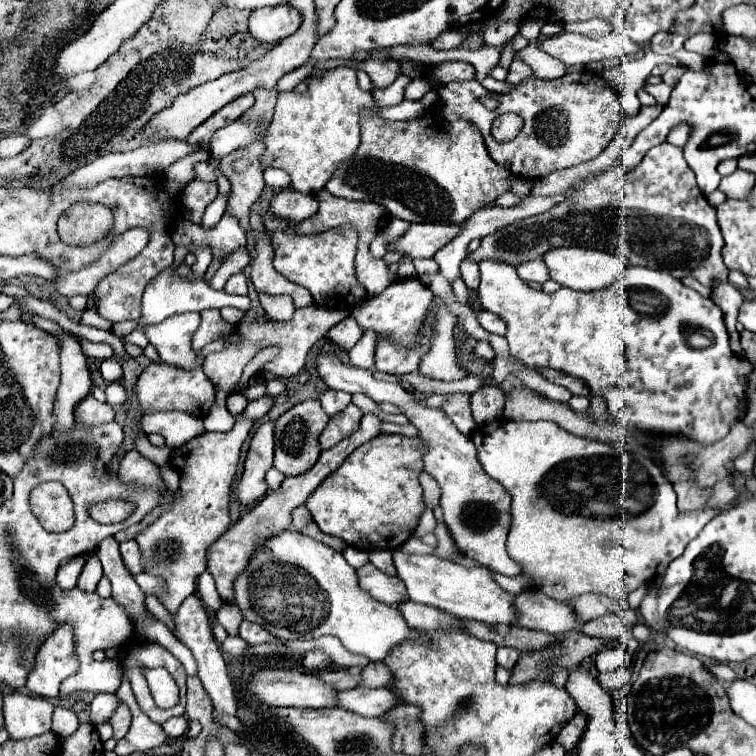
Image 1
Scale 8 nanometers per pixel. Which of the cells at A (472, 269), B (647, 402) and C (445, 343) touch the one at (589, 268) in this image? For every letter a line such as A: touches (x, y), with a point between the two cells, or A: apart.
A: apart
B: touches (596, 290)
C: apart

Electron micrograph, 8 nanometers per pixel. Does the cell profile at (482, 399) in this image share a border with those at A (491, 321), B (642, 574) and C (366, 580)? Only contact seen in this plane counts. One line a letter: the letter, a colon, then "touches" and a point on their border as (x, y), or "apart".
A: apart
B: touches (490, 421)
C: apart

